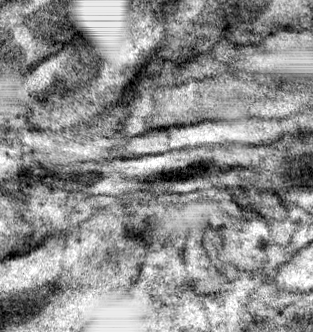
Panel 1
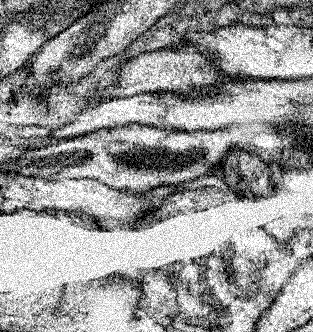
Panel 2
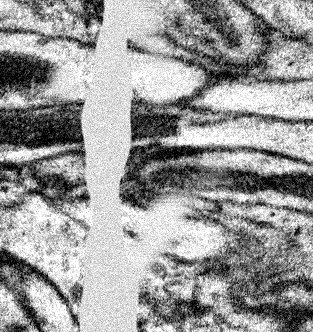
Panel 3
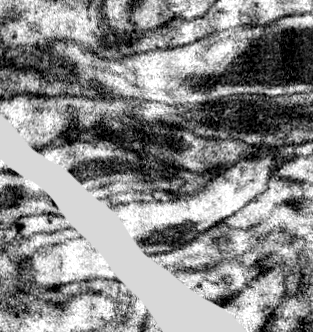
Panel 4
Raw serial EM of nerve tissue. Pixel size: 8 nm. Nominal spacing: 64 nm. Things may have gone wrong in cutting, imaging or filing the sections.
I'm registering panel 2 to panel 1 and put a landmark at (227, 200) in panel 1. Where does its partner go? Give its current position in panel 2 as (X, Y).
(225, 191)

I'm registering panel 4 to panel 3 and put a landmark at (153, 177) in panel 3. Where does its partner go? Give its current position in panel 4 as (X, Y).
(176, 172)

